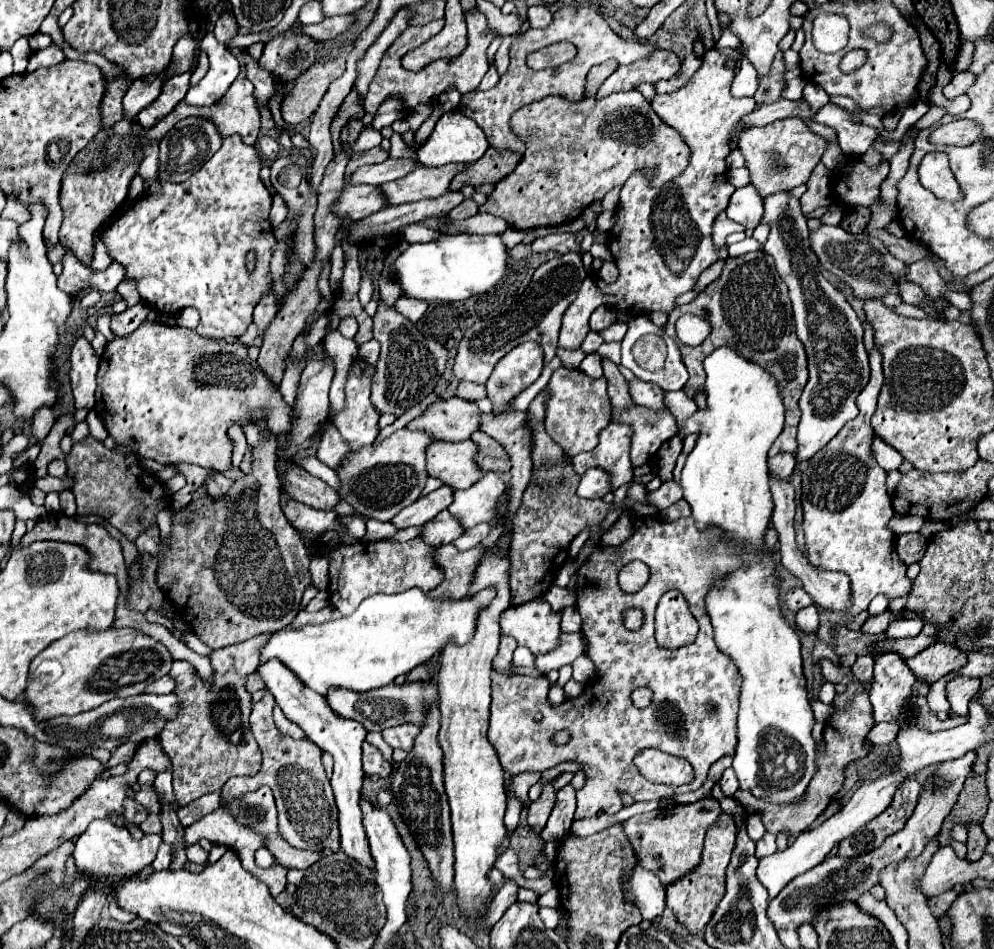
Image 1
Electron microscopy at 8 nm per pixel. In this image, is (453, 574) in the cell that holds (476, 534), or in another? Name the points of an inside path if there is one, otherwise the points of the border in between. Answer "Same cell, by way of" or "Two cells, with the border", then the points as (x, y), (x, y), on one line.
Two cells, with the border (452, 544), (456, 549), (459, 549), (461, 552), (468, 551), (468, 549), (473, 549), (474, 547), (476, 547), (476, 545), (480, 544)

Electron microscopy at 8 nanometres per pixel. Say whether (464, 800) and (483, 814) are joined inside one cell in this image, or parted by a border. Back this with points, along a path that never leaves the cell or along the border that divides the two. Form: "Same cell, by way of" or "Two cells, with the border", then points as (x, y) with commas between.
Same cell, by way of (481, 809)

